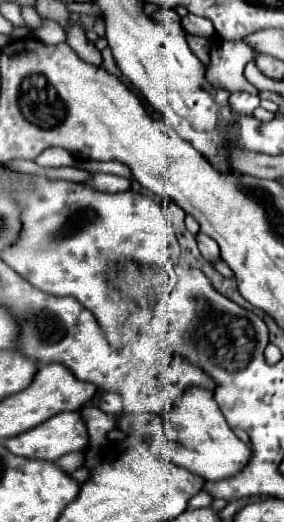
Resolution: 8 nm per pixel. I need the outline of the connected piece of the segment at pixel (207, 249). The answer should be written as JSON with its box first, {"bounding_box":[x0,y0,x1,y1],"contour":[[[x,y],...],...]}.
{"bounding_box":[196,233,220,267],"contour":[[[198,233],[198,235],[196,235],[196,241],[198,241],[198,249],[200,249],[202,257],[214,267],[216,261],[220,259],[220,253],[218,253],[218,245],[216,245],[216,241],[212,241],[212,239],[210,239],[208,235],[204,235],[204,233]]]}

